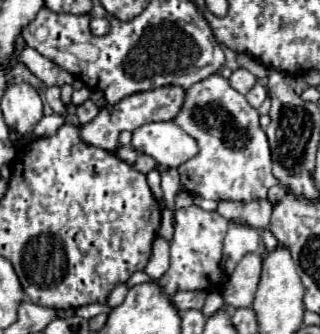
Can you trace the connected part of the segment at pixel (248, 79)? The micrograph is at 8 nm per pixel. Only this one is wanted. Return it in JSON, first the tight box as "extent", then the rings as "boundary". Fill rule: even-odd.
{"extent":[229,67,257,93],"boundary":[[[239,67],[237,71],[233,71],[233,75],[231,75],[231,79],[229,79],[229,83],[231,83],[231,87],[233,89],[237,89],[239,93],[247,93],[255,83],[257,83],[257,77],[253,75],[253,73],[249,73],[247,69],[243,69],[243,67]]]}

